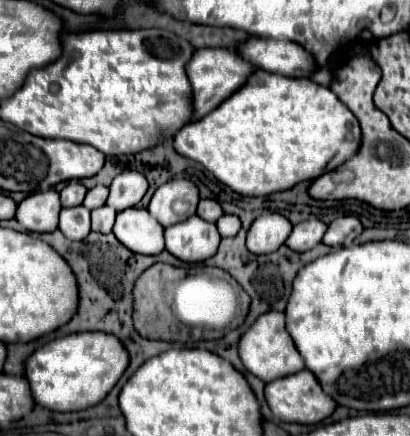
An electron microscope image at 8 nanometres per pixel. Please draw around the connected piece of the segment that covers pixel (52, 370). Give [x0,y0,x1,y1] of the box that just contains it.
[27,332,129,412]

